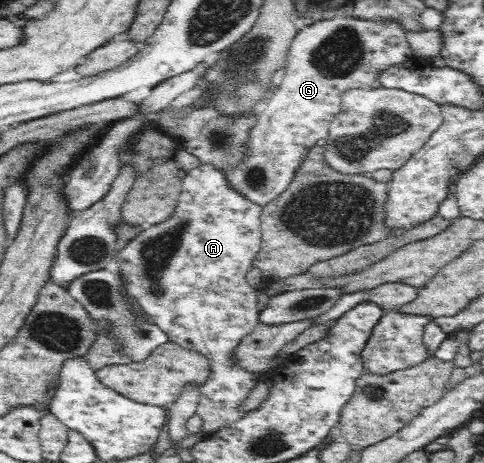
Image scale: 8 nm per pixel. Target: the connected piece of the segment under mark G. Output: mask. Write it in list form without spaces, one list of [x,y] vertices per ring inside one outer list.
[[[335,17],[331,20],[316,21],[297,31],[292,39],[284,74],[278,83],[278,90],[270,94],[266,109],[254,118],[248,132],[246,144],[242,147],[244,156],[222,170],[226,183],[251,203],[263,207],[282,194],[296,170],[304,161],[308,146],[314,146],[320,138],[328,136],[328,124],[341,110],[340,94],[354,88],[379,86],[377,72],[392,64],[403,64],[412,59],[410,45],[404,36],[405,29],[400,21],[376,21],[366,19]]]

